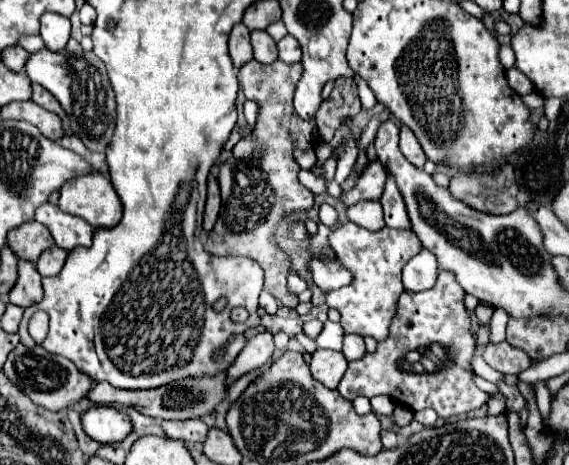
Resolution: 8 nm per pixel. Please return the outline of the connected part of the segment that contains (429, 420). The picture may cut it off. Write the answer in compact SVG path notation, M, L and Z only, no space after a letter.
M424 409L424 411L420 411L420 413L414 413L414 419L420 421L424 427L434 427L438 415L436 415L432 409Z

